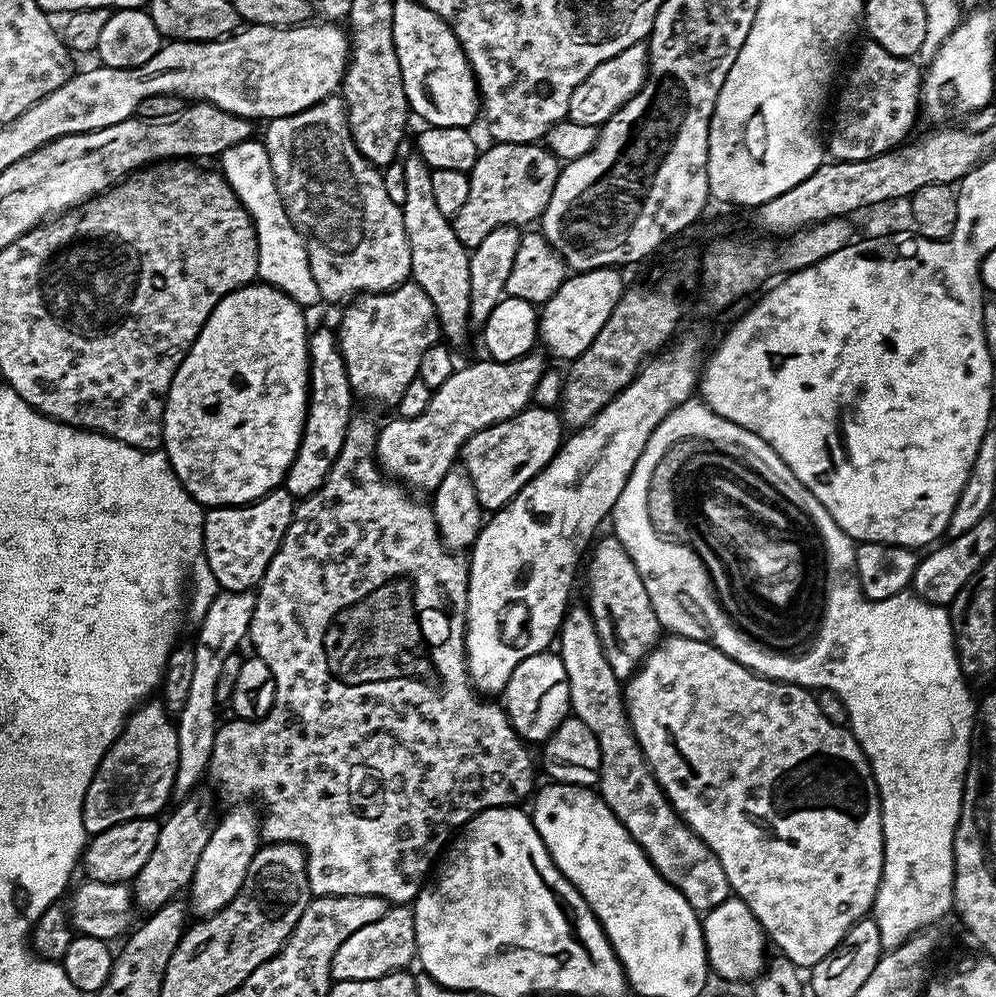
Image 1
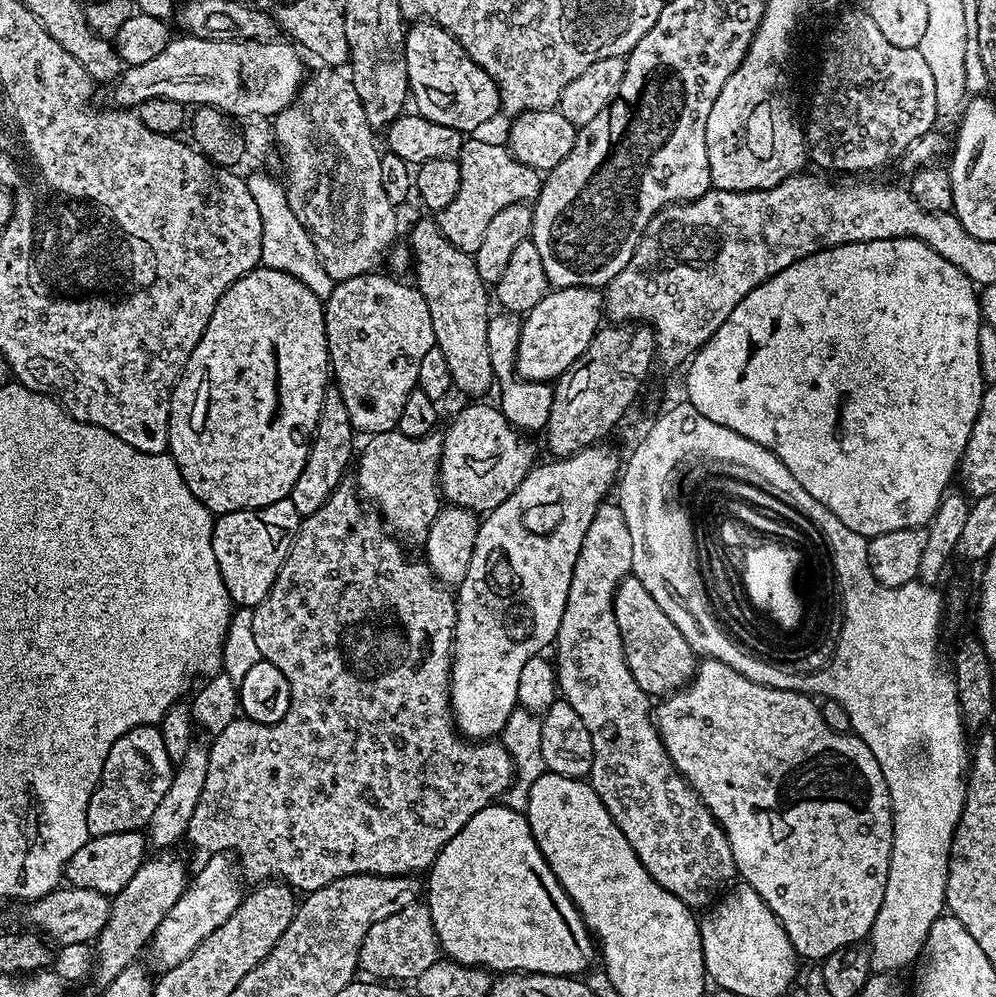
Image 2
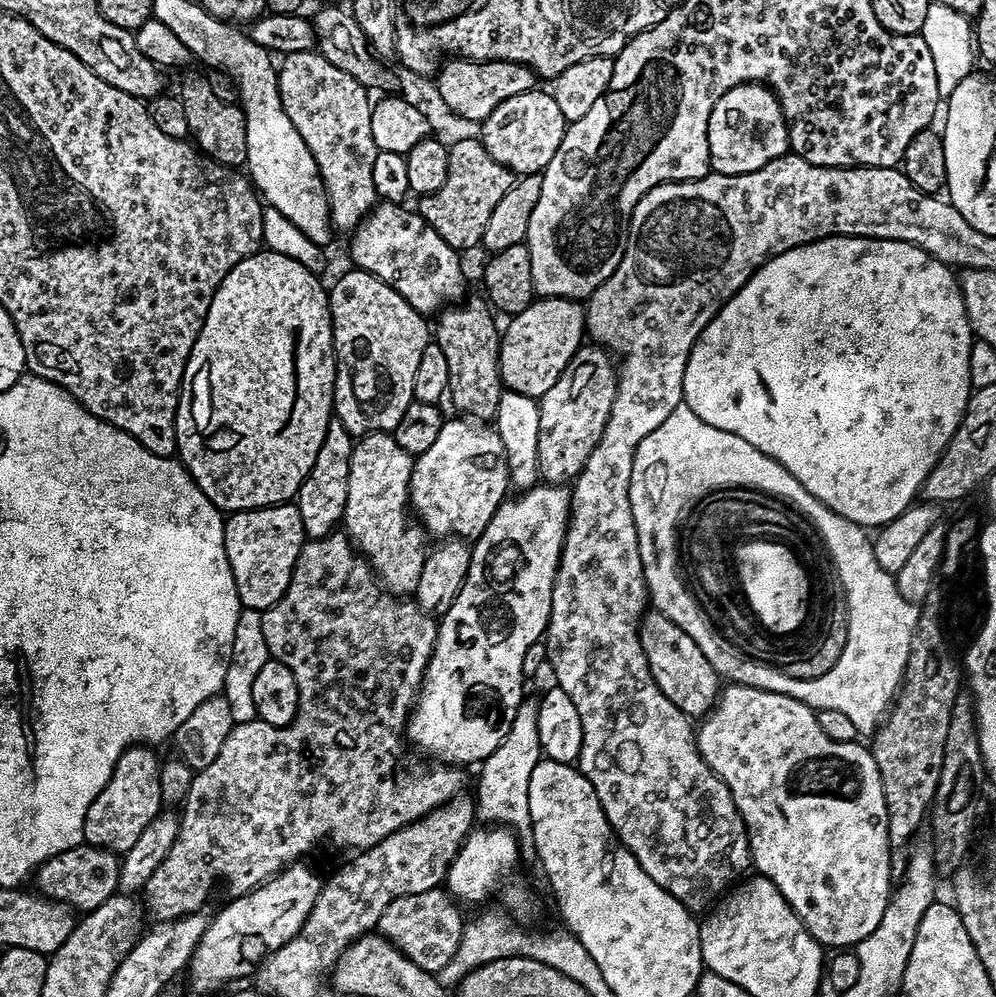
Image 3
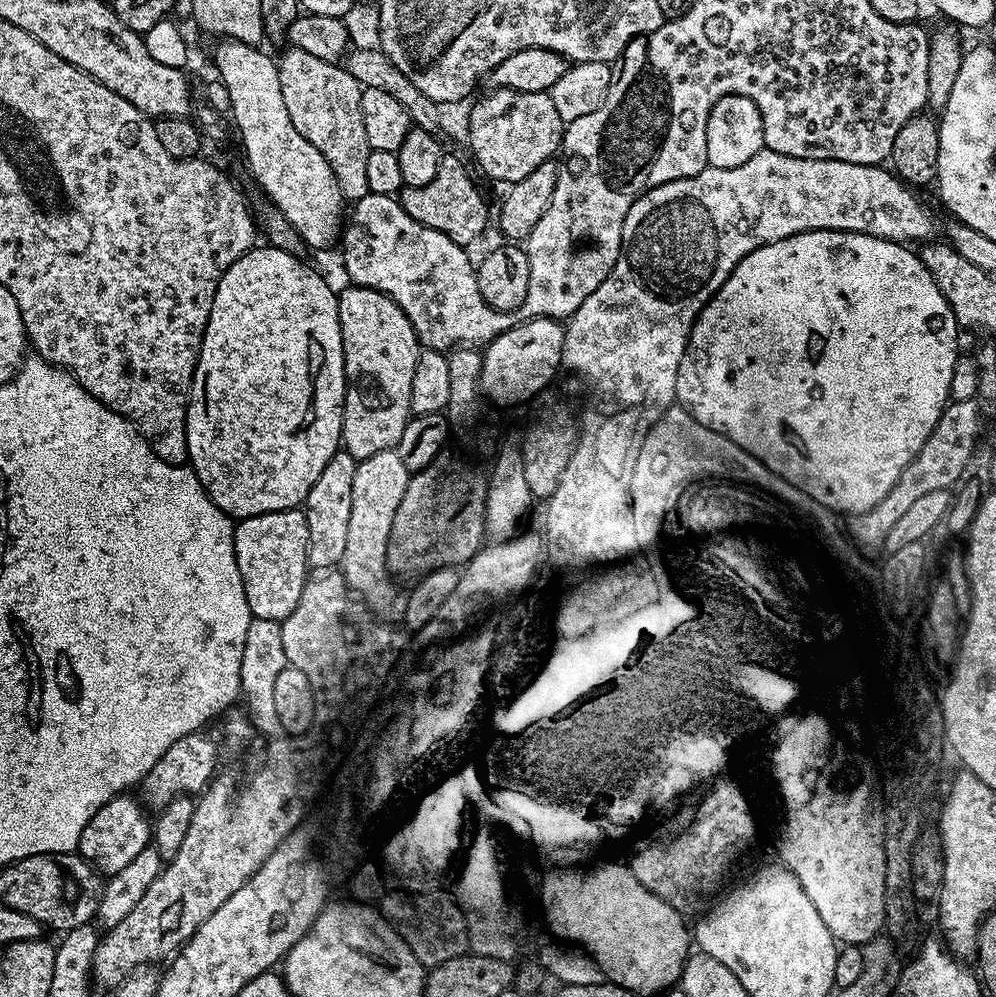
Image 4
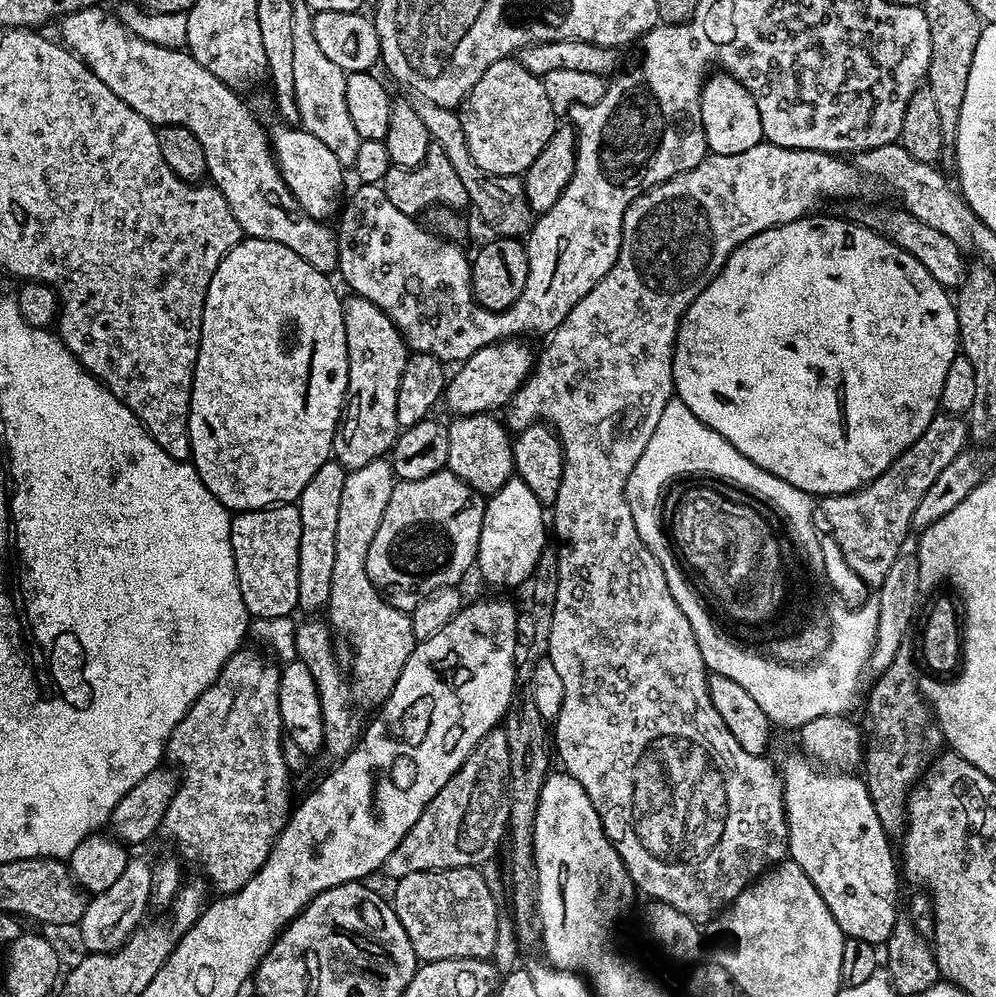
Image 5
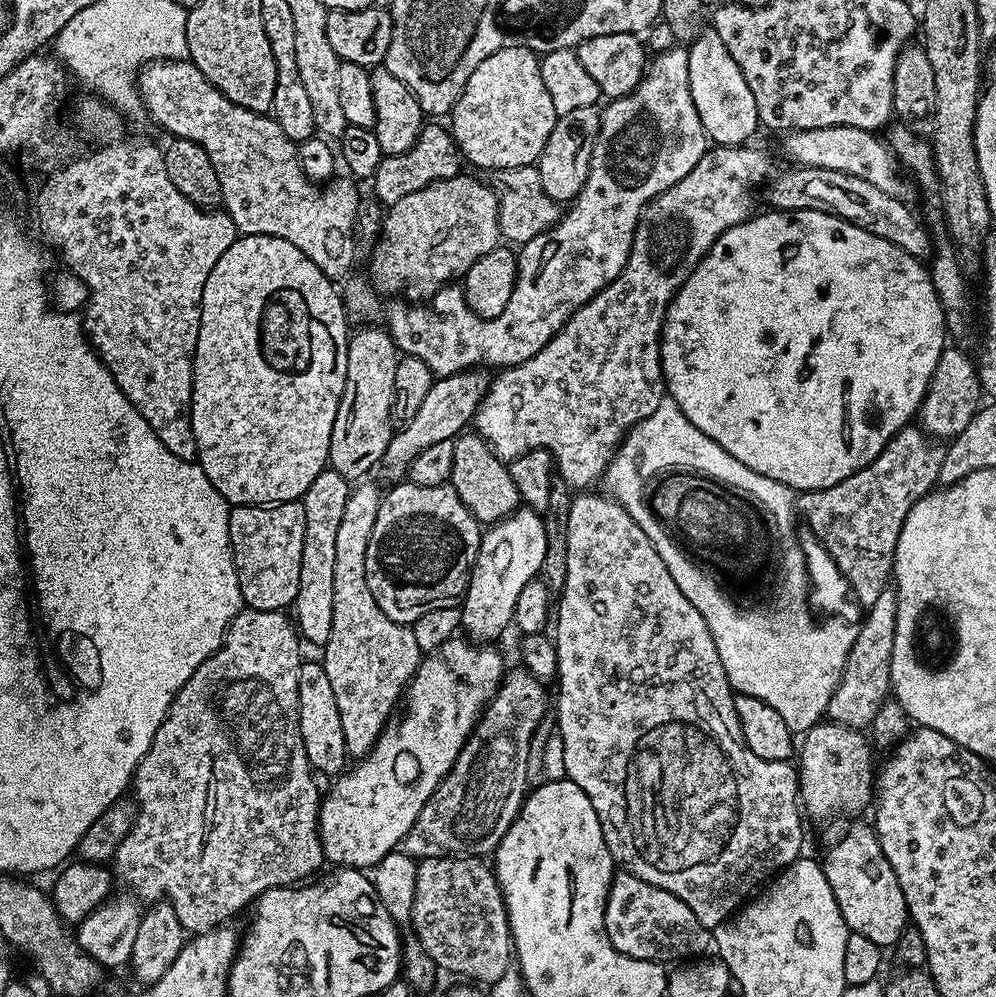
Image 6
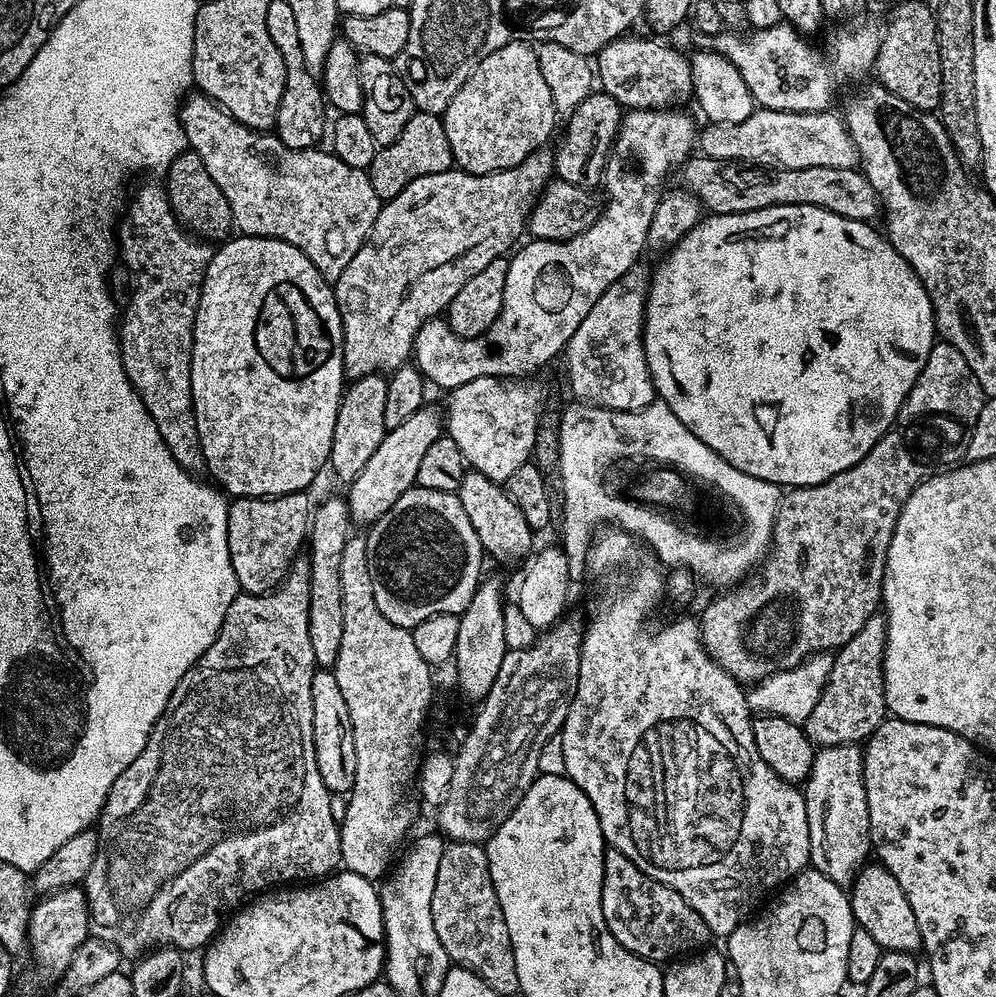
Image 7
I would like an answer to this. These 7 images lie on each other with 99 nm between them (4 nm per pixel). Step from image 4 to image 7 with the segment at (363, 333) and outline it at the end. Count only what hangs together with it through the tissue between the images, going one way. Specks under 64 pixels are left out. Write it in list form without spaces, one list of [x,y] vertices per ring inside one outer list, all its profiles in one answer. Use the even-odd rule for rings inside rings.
[[[383,375],[363,376],[351,381],[340,398],[338,418],[334,422],[334,438],[330,446],[328,464],[330,472],[343,482],[350,482],[362,474],[362,466],[370,462],[378,442],[382,442],[386,431],[385,407],[387,379]]]

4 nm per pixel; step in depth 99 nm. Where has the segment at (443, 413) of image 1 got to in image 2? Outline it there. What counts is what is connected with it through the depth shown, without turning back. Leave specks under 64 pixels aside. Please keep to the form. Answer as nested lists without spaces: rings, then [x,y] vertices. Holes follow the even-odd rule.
[[[398,430],[390,432],[377,432],[371,437],[372,440],[364,448],[364,453],[359,453],[354,464],[356,477],[354,483],[363,499],[369,505],[374,506],[379,512],[385,525],[405,545],[423,545],[424,539],[428,537],[430,526],[442,507],[442,493],[440,490],[440,455],[444,445],[443,435],[433,434],[422,438],[412,438],[402,434]]]

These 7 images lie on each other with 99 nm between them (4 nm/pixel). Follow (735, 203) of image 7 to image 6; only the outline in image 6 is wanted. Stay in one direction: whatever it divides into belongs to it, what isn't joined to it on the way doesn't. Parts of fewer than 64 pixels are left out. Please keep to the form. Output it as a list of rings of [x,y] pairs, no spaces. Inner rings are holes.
[[[803,166],[792,168],[790,172],[782,173],[780,177],[777,175],[763,189],[769,209],[782,212],[818,210],[822,214],[837,216],[846,222],[865,228],[878,238],[886,238],[886,242],[904,248],[906,254],[911,256],[928,258],[933,255],[934,243],[932,244],[932,236],[928,233],[927,226],[908,209],[909,205],[905,201],[890,198],[890,194],[885,194],[882,190],[878,190],[878,186],[873,186],[862,178],[854,178],[854,174]]]

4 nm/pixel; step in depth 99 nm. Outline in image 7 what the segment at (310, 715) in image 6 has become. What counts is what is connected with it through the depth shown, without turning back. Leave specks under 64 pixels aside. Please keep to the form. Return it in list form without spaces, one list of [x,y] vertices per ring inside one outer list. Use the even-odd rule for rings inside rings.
[[[318,670],[312,682],[312,701],[314,702],[314,750],[318,774],[322,774],[322,782],[333,794],[351,793],[354,786],[354,734],[350,726],[350,712],[342,699],[342,690],[338,690],[338,678],[335,671]]]

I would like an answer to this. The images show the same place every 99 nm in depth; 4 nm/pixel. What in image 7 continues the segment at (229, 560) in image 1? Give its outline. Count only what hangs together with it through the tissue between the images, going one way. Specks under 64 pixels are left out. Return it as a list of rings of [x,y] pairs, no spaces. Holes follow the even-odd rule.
[[[307,491],[285,496],[236,498],[228,505],[230,562],[240,583],[240,592],[262,594],[278,588],[293,560],[301,555],[310,531]]]

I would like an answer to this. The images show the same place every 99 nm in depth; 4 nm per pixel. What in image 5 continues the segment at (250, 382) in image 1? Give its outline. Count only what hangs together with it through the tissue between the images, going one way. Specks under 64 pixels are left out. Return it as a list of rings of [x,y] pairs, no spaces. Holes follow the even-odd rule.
[[[251,238],[241,239],[240,243],[234,245],[226,254],[226,258],[222,258],[222,262],[218,262],[218,270],[214,270],[214,278],[210,278],[210,286],[206,290],[206,302],[202,314],[200,349],[196,359],[196,369],[192,375],[192,397],[190,398],[190,410],[188,411],[188,433],[190,434],[190,446],[192,447],[190,462],[198,470],[202,482],[210,490],[210,494],[214,494],[214,498],[218,498],[218,502],[222,502],[233,513],[253,512],[259,508],[271,508],[277,504],[290,504],[299,501],[302,490],[306,490],[306,482],[310,482],[310,478],[314,478],[314,474],[318,474],[318,466],[322,466],[332,456],[332,443],[336,437],[336,428],[340,424],[340,417],[344,411],[344,402],[348,395],[348,351],[346,350],[346,326],[344,325],[342,296],[339,296],[332,289],[332,284],[328,279],[329,277],[325,273],[319,272],[314,266],[310,266],[310,262],[306,262],[306,258],[298,258],[298,254],[294,254],[294,250],[290,250],[278,242]]]

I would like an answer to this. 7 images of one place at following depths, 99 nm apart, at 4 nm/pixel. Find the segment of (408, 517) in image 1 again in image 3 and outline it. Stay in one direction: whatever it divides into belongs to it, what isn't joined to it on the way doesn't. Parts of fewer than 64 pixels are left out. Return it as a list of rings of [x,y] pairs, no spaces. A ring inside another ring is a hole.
[[[333,530],[329,536],[317,540],[309,539],[304,543],[298,554],[298,562],[294,566],[294,574],[290,578],[290,586],[286,586],[286,594],[282,594],[282,598],[278,598],[274,606],[263,609],[260,616],[262,635],[266,640],[269,657],[287,666],[290,674],[294,674],[294,682],[298,682],[298,710],[292,721],[281,728],[270,726],[259,718],[247,721],[245,724],[233,723],[226,742],[222,742],[222,750],[218,750],[218,758],[214,758],[210,766],[199,769],[193,775],[190,790],[178,812],[180,817],[178,838],[174,838],[170,854],[162,858],[162,866],[158,866],[154,874],[150,874],[142,889],[147,915],[153,921],[176,920],[179,916],[188,916],[192,912],[201,911],[216,880],[224,880],[229,897],[245,896],[247,892],[253,892],[258,885],[265,884],[272,876],[277,876],[284,868],[303,861],[303,856],[323,840],[329,840],[336,848],[352,848],[351,850],[373,848],[376,844],[381,844],[390,834],[402,830],[407,824],[413,824],[415,820],[422,819],[436,808],[449,804],[455,796],[465,791],[465,769],[455,764],[428,762],[430,763],[428,765],[412,764],[409,768],[400,768],[400,755],[404,752],[404,744],[406,745],[408,717],[416,707],[416,697],[420,695],[424,671],[428,669],[432,657],[438,620],[437,617],[422,611],[415,599],[393,596],[391,592],[386,591],[384,585],[374,575],[371,564],[356,551],[352,541],[343,531]]]

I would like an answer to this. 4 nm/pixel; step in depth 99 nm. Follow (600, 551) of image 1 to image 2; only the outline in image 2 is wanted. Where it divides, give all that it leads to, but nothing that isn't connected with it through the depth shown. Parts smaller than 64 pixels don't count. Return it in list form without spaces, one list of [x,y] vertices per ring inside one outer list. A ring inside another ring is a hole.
[[[629,574],[618,586],[614,598],[614,616],[622,634],[626,666],[630,666],[634,682],[642,686],[649,698],[663,698],[683,688],[696,673],[698,657],[695,650],[690,642],[686,642],[686,638],[682,638],[678,626],[666,618],[662,606],[650,598],[646,586],[638,582],[636,575]]]

